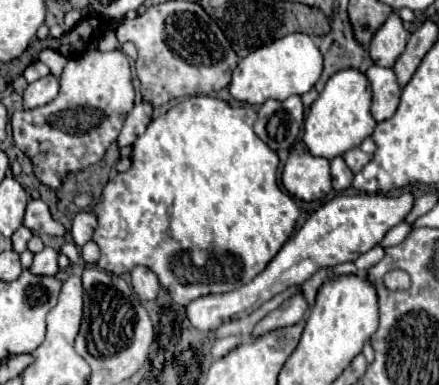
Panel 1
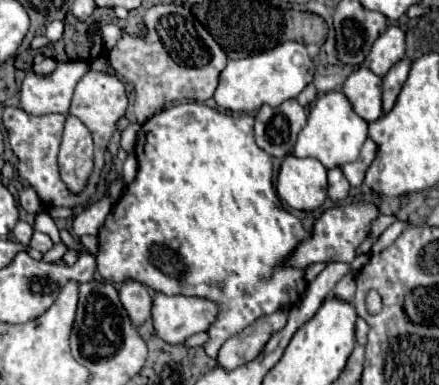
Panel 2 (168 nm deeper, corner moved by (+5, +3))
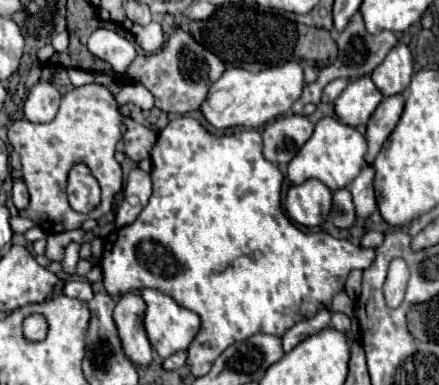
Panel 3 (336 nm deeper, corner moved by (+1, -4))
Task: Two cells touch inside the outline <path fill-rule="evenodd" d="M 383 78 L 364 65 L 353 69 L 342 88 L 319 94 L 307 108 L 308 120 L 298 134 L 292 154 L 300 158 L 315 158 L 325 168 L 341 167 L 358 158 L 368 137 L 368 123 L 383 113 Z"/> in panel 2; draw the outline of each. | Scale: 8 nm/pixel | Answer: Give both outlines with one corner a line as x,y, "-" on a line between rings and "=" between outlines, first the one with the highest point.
360,65
358,69
353,69
340,90
351,100
355,112
371,123
384,113
382,85
381,76
=
335,89
319,94
314,103
307,108
307,115
307,123
299,132
292,150
294,156
315,158
327,169
341,167
358,158
368,137
368,122
355,112
346,93

